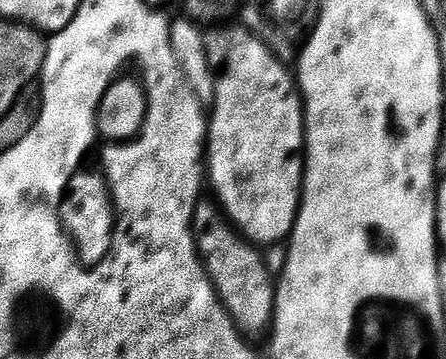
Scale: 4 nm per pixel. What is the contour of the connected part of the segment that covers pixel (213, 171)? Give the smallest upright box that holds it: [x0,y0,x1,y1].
[205,24,305,248]

